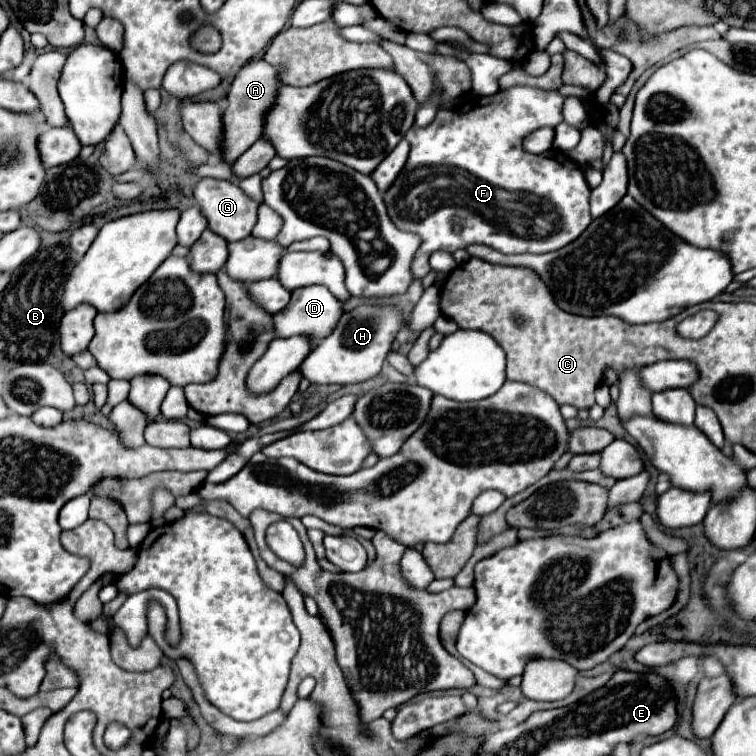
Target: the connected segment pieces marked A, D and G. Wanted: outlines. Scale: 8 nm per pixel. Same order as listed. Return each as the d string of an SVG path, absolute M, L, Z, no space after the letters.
M256 60L246 64L232 82L232 100L230 92L226 98L226 110L224 110L224 156L222 160L234 162L242 152L246 152L260 136L264 126L264 116L268 114L268 108L276 104L276 92L280 90L280 70L264 60Z
M304 286L304 288L296 288L292 292L292 300L290 304L274 314L274 326L276 326L276 336L278 338L288 338L294 334L306 334L314 340L314 344L318 344L320 340L324 340L336 326L336 322L342 316L342 304L340 300L336 300L336 296L332 296L332 292L328 292L326 286Z
M202 178L194 188L196 204L202 208L204 216L208 218L208 228L212 232L218 232L228 242L236 242L242 238L248 238L252 234L252 228L258 218L258 202L254 202L250 196L244 194L240 186L228 180L216 180L216 178Z

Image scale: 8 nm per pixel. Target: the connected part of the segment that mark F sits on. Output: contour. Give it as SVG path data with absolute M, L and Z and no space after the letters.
M512 86L492 96L470 96L454 110L440 110L428 126L412 126L406 132L410 156L396 182L384 194L384 204L396 228L418 234L422 240L412 260L414 278L428 274L428 258L436 250L456 252L470 244L486 244L504 254L544 254L564 248L588 228L592 222L588 206L590 188L582 168L560 150L558 154L554 150L530 154L522 148L522 140L530 132L564 120L564 100L566 96L558 90Z

